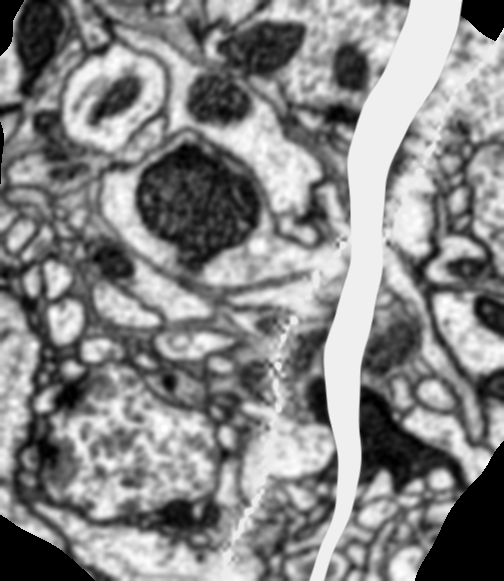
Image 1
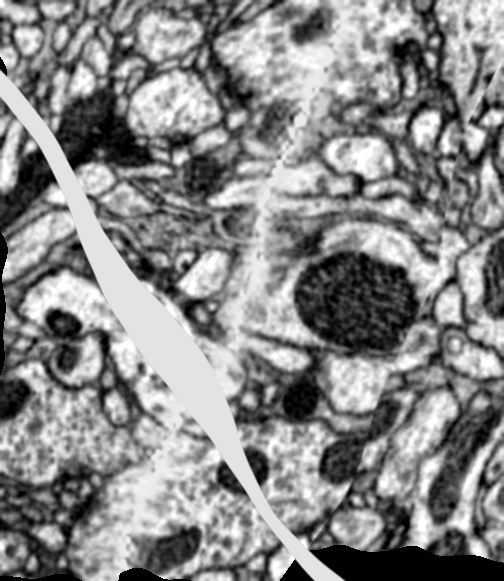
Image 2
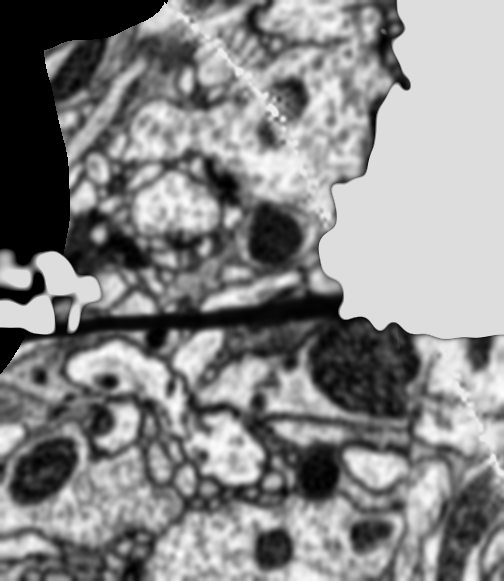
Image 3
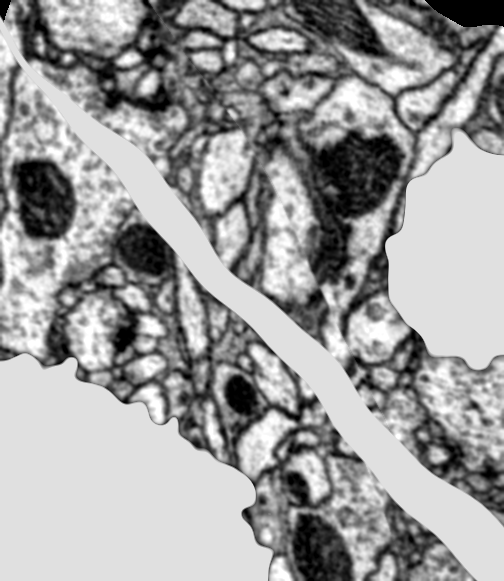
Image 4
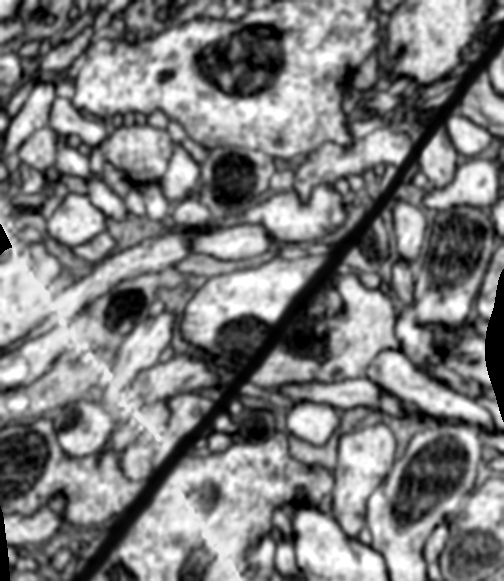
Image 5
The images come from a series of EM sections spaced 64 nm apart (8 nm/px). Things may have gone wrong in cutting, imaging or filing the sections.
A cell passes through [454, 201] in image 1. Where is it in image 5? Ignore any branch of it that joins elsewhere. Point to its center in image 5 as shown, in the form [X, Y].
[137, 459]

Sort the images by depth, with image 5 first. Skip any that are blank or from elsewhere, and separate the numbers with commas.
5, 4, 3, 2, 1

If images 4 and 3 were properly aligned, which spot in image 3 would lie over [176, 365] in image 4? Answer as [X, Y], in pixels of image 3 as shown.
[161, 302]

